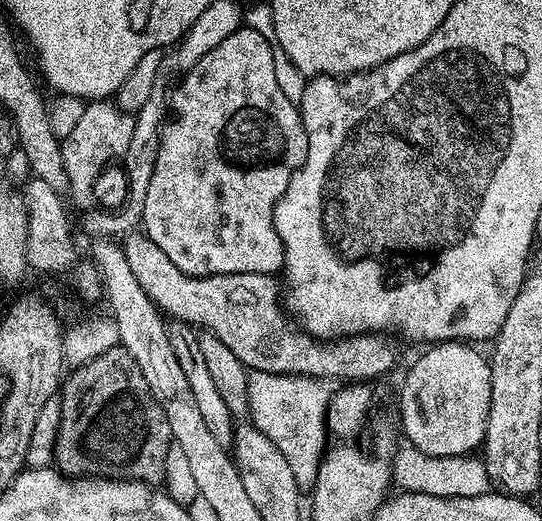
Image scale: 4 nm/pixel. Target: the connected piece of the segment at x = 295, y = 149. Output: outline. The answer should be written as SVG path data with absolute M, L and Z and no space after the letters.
M241 26L236 31L224 38L214 50L209 50L196 66L192 66L184 72L184 77L178 85L173 85L168 96L168 115L162 129L159 153L156 154L155 169L152 178L149 179L148 194L145 195L145 205L141 231L168 258L181 272L187 272L190 276L215 276L216 274L244 274L245 272L269 272L277 273L285 265L286 251L282 248L280 234L274 228L274 211L280 202L280 198L286 190L292 178L297 174L302 163L308 158L308 134L304 130L304 122L299 105L280 90L276 83L276 70L272 63L272 44L268 43L256 30Z

